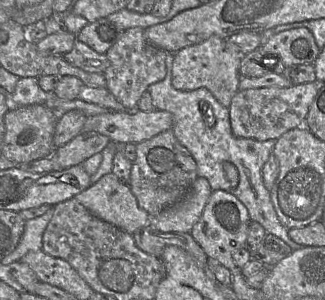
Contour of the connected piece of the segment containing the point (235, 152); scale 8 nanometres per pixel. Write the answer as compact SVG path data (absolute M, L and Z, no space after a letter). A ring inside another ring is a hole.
M166 53L165 65L166 65L166 76L162 81L156 82L150 85L147 89L149 91L153 106L156 110L167 111L173 116L172 132L177 140L191 153L196 165L197 165L197 177L204 177L208 180L212 191L224 190L231 191L231 185L228 182L224 169L223 163L230 162L238 170L239 182L236 188L232 190L232 193L244 204L248 210L249 217L252 221L261 224L267 233L273 234L278 238L282 239L288 244L292 250L300 249L302 246L294 242L288 235L288 230L278 219L278 216L274 210L270 191L265 188L262 179L262 167L269 159L276 140L257 141L251 138L239 138L233 135L230 126L230 117L228 108L224 107L206 88L198 88L191 91L179 91L172 86L172 66L173 66L174 55ZM204 105L207 109L212 111L215 117L213 126L207 126L204 122Z

